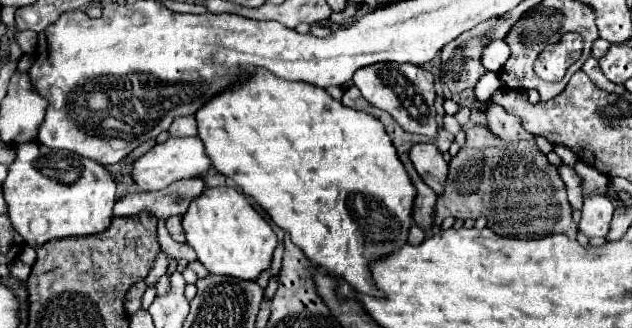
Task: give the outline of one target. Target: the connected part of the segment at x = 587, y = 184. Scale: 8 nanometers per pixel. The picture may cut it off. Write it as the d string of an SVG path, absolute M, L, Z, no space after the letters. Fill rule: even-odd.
M577 160L575 162L575 172L581 176L581 188L583 188L583 196L589 196L589 194L607 194L607 182L609 178L601 172L597 172L597 168L585 164L583 160Z

